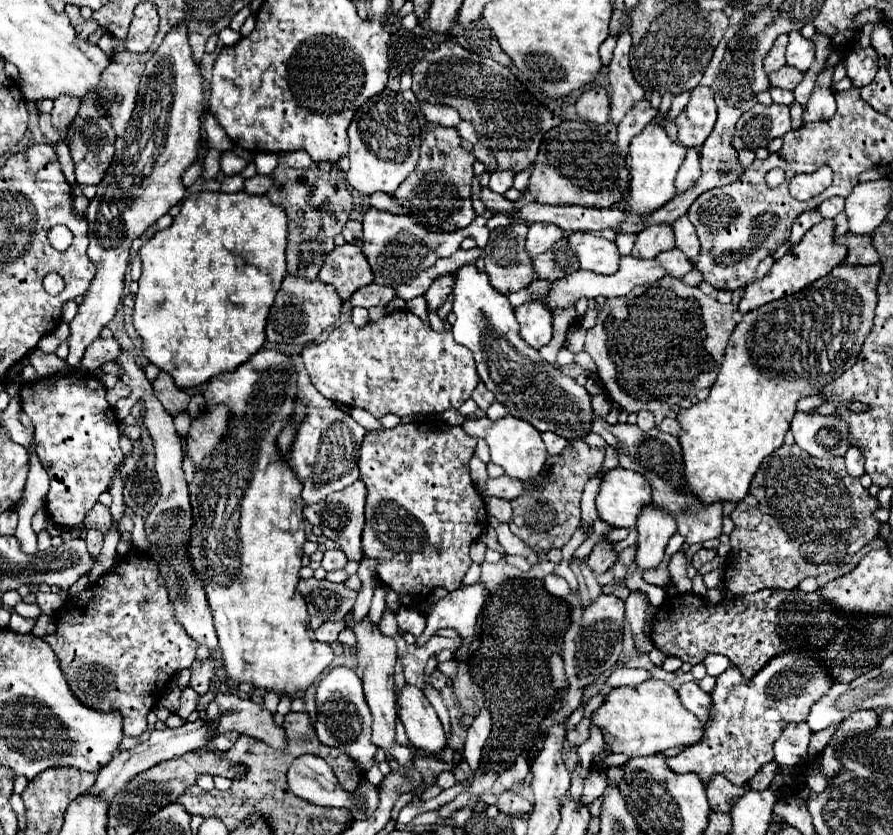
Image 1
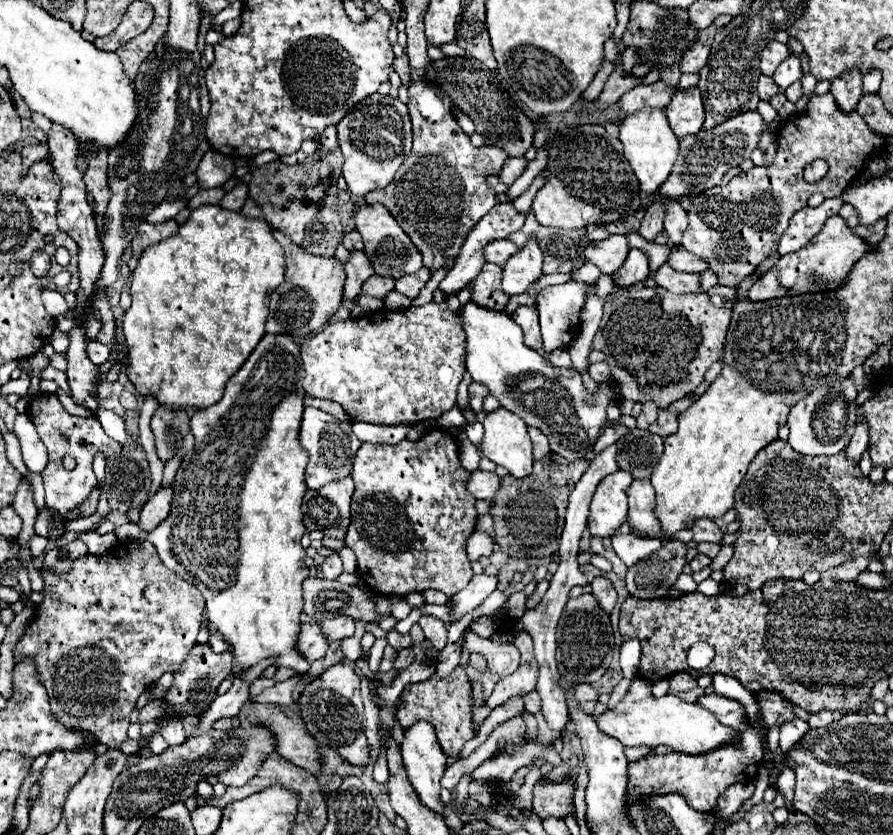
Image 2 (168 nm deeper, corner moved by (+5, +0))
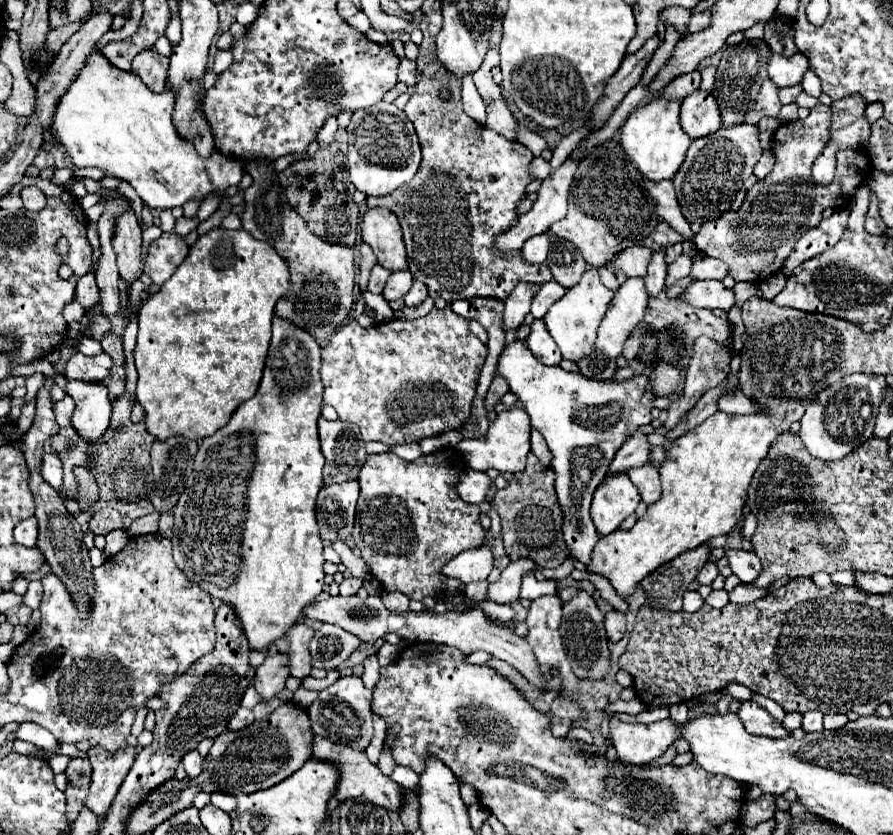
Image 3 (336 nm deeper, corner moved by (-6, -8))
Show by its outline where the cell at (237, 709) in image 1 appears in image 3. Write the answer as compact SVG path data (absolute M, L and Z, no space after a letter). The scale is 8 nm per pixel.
M315 735L313 741L313 757L317 759L325 759L335 763L335 767L339 769L339 785L335 791L335 799L345 801L349 797L365 797L369 799L373 805L385 807L387 811L399 811L399 805L403 805L403 795L401 795L401 787L391 779L385 777L377 765L373 765L365 753L359 753L355 749L347 749L347 745L335 745L331 741L327 741L325 737Z

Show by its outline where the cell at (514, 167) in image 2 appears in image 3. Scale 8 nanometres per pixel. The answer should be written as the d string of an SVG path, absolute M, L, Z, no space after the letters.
M537 157L537 159L533 159L533 163L531 163L531 173L535 175L535 179L543 181L543 179L551 173L551 167L549 167L549 163L547 163L543 157Z

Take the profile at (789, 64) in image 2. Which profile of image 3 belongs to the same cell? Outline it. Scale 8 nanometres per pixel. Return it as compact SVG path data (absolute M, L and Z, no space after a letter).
M801 85L779 89L779 101L781 101L783 105L789 105L789 103L793 103L793 101L795 101L795 97L797 97L801 91L803 91L803 87L801 87Z

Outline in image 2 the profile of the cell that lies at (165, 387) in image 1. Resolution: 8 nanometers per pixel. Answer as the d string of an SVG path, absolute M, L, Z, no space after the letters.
M160 405L152 417L152 431L156 437L156 451L162 461L174 457L174 453L182 447L184 435L190 429L190 417L186 409L170 409Z

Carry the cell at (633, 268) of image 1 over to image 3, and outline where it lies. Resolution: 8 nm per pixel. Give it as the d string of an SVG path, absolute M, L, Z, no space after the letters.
M713 279L695 281L693 285L689 285L689 289L681 297L687 303L703 309L731 311L731 307L735 305L735 293L727 289L721 281L713 281Z

